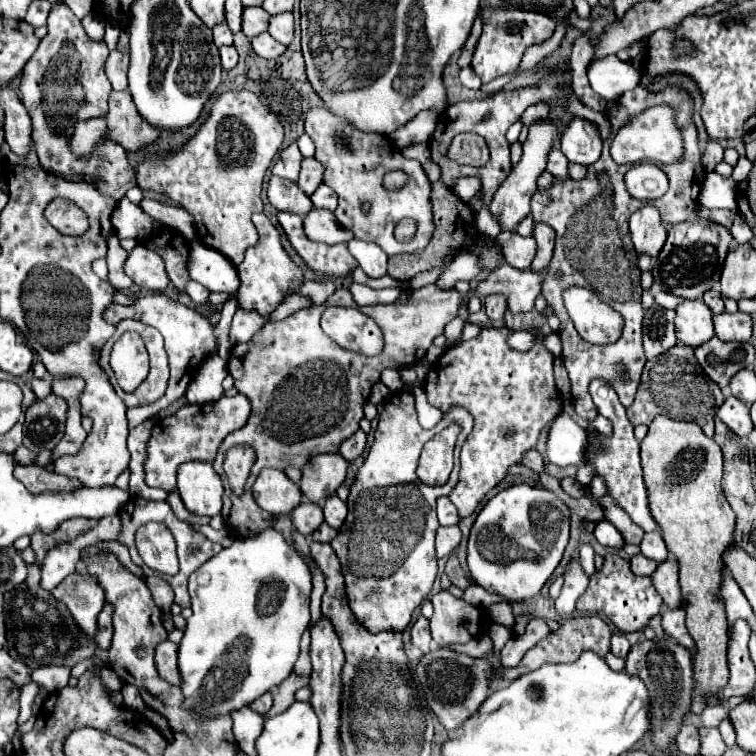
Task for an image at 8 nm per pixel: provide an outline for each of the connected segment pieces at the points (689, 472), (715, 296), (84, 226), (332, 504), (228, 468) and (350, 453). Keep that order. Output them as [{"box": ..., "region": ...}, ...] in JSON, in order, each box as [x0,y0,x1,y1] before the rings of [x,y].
[{"box":[641,416,735,714],"region":[[[657,416],[641,442],[643,478],[649,490],[649,508],[661,526],[667,548],[679,560],[679,582],[687,610],[687,630],[695,640],[695,690],[691,712],[701,714],[707,696],[717,695],[727,682],[727,618],[715,600],[721,582],[721,554],[733,540],[735,514],[721,490],[723,454],[719,444],[705,436],[695,422]]]},{"box":[703,290,725,314],"region":[[[707,290],[707,292],[703,294],[703,302],[711,308],[713,314],[725,312],[725,308],[723,308],[723,298],[721,298],[721,294],[719,294],[717,290]]]},{"box":[45,198,89,236],"region":[[[53,198],[45,208],[45,218],[67,236],[83,236],[89,230],[87,214],[65,198]]]},{"box":[323,496,347,530],"region":[[[331,496],[331,498],[327,498],[327,502],[323,506],[323,512],[325,512],[325,522],[331,528],[339,530],[339,526],[343,524],[343,520],[347,516],[347,504],[343,500],[339,500],[337,496]]]},{"box":[223,446,255,494],"region":[[[233,446],[231,450],[227,450],[223,470],[229,478],[233,494],[243,494],[253,464],[255,464],[255,450],[251,450],[251,446]]]},{"box":[339,430,367,462],"region":[[[357,430],[355,434],[351,434],[351,438],[347,438],[347,440],[341,442],[339,454],[341,454],[347,462],[355,460],[355,458],[363,452],[363,448],[365,448],[365,438],[367,438],[365,432],[363,432],[363,430]]]}]

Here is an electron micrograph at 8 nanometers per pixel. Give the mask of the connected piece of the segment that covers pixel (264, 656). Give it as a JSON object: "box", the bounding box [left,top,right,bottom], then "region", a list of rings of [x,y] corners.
{"box":[179,530,309,720],"region":[[[275,530],[247,540],[235,540],[217,556],[205,562],[189,576],[189,594],[193,616],[187,618],[179,642],[179,674],[183,692],[183,710],[193,710],[195,720],[227,716],[255,702],[259,696],[279,686],[291,672],[299,656],[299,642],[309,624],[309,566]]]}

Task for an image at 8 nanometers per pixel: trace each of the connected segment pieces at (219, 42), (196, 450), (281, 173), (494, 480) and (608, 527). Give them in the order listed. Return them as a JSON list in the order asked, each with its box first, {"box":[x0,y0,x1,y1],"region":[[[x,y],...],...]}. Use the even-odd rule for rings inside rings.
[{"box":[213,22,233,48],"region":[[[223,22],[223,24],[217,24],[215,28],[213,28],[213,42],[215,42],[215,46],[219,48],[219,46],[231,46],[233,44],[233,34],[231,34],[231,30],[229,30],[229,26]]]},{"box":[143,394,251,492],"region":[[[241,394],[227,398],[221,396],[213,404],[187,404],[181,406],[175,414],[163,418],[163,424],[155,426],[151,430],[151,438],[147,442],[147,460],[143,464],[145,468],[145,484],[150,487],[160,488],[166,492],[177,490],[177,466],[189,460],[203,460],[213,462],[215,452],[221,444],[221,440],[241,428],[251,414],[249,400]]]},{"box":[273,144,303,182],"region":[[[289,144],[281,154],[279,154],[279,160],[275,162],[273,166],[273,174],[279,176],[279,178],[287,178],[291,182],[297,182],[297,176],[299,176],[299,164],[301,164],[303,156],[297,148],[297,144]]]},{"box":[425,328,563,516],"region":[[[485,328],[477,338],[455,344],[443,352],[443,356],[431,364],[427,378],[425,378],[425,392],[429,404],[439,408],[441,412],[451,410],[451,406],[463,406],[471,416],[473,416],[473,430],[467,436],[463,448],[461,448],[461,472],[459,472],[459,482],[451,490],[449,500],[455,504],[459,510],[459,516],[471,516],[479,502],[485,498],[485,494],[495,488],[505,476],[511,464],[519,462],[523,452],[531,450],[537,446],[541,430],[551,424],[559,412],[563,410],[563,400],[559,396],[559,390],[555,386],[553,378],[553,354],[543,346],[543,334],[539,328],[531,328],[535,342],[533,348],[527,352],[513,350],[507,342],[511,336],[511,328]],[[507,432],[513,432],[511,438],[505,438]]]},{"box":[593,518,625,548],"region":[[[605,518],[595,526],[593,536],[599,540],[599,544],[603,544],[603,546],[607,546],[607,548],[611,548],[611,546],[621,548],[621,546],[625,544],[623,538],[621,538],[621,534],[615,530],[615,526],[613,526],[609,520],[605,520]]]}]

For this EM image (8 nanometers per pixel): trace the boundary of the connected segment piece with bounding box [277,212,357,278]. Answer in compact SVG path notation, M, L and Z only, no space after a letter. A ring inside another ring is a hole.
M277 212L277 220L289 236L297 254L317 272L327 274L327 278L341 278L349 274L357 264L355 258L347 252L345 244L321 244L311 242L303 232L303 218L291 212Z

